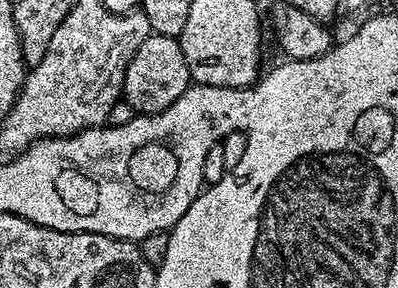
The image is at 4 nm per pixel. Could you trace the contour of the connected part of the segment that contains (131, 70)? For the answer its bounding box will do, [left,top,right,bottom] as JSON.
[122,34,192,114]

